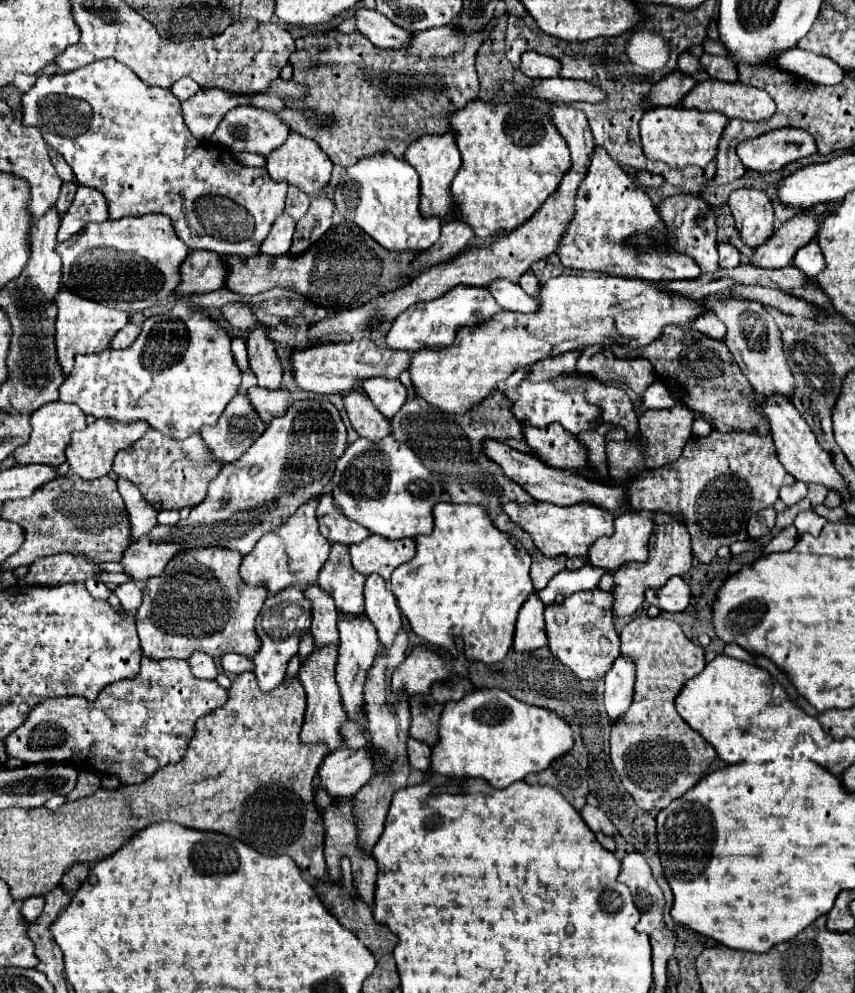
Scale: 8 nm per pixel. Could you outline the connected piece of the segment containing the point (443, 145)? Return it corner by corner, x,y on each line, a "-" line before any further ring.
454,131
444,135
424,135
416,143
412,143
404,159
418,171
420,175
420,211
424,217
438,217
440,221
452,219
452,199
448,199
448,187
460,169
460,151
456,147

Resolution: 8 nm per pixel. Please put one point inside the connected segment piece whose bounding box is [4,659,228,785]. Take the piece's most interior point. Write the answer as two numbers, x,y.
134,727

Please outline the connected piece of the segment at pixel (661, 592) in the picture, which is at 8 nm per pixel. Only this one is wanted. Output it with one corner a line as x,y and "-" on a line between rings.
672,577
672,579
668,579
668,583
664,587
648,589
646,601
650,605
658,607
660,611
678,613
690,605
690,589
682,577

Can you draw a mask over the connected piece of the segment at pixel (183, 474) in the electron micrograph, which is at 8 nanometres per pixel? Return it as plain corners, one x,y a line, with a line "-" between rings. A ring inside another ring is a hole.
150,429
138,443
118,451
114,457
114,471
118,477
132,481
152,507
162,509
182,509
196,507
206,499
208,483
218,475
222,463
212,455
200,433
188,439
174,439

